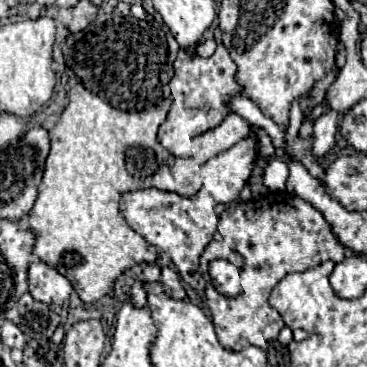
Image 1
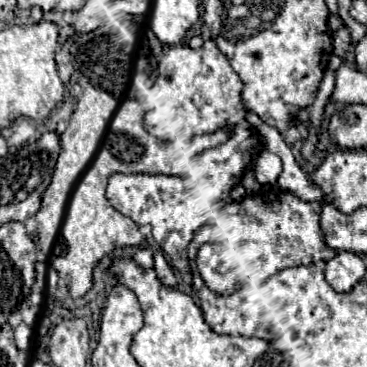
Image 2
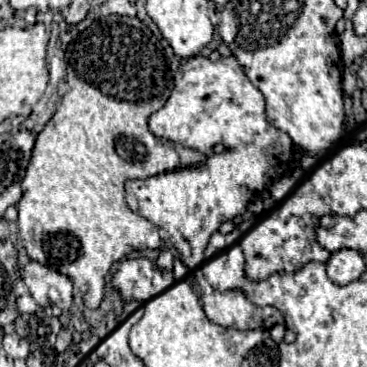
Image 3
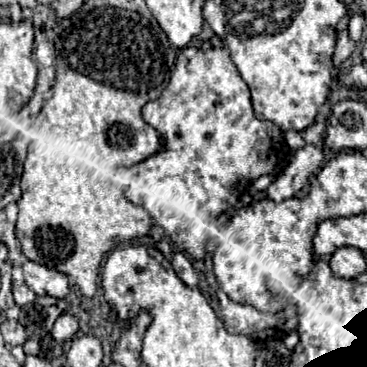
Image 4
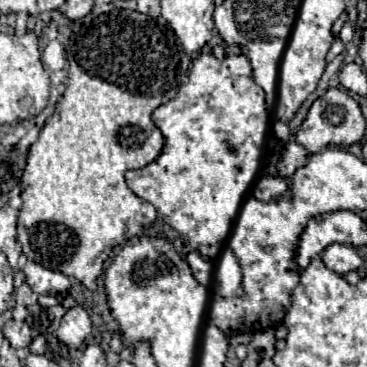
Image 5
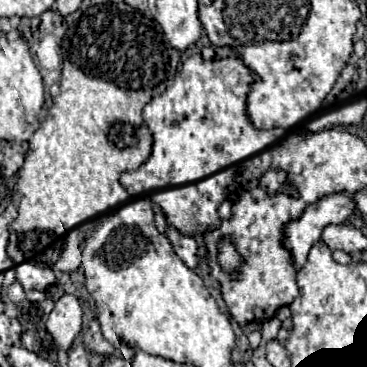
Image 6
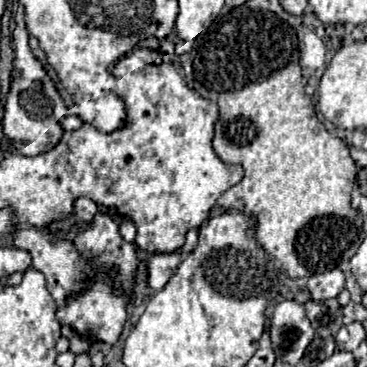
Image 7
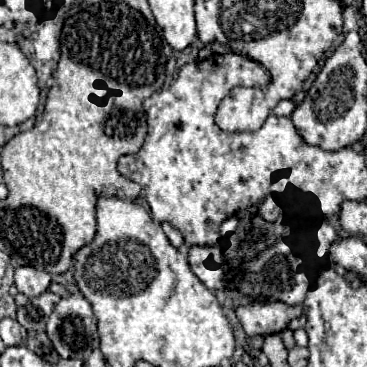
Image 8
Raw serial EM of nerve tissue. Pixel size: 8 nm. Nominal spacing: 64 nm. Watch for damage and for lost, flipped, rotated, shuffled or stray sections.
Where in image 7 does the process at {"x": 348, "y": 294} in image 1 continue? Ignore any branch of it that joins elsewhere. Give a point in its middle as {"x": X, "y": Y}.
{"x": 6, "y": 261}

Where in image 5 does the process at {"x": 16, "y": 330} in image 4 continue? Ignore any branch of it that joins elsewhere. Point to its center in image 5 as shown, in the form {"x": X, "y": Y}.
{"x": 19, "y": 335}

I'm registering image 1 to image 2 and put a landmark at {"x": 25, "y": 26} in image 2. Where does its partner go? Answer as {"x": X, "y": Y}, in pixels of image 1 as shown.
{"x": 21, "y": 26}

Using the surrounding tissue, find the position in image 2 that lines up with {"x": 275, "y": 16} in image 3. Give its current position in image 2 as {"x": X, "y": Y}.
{"x": 261, "y": 4}

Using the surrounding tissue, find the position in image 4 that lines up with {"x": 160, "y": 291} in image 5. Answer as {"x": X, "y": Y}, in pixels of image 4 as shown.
{"x": 150, "y": 289}

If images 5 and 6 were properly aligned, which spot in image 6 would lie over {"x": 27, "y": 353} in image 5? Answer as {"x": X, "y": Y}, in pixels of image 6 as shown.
{"x": 16, "y": 348}

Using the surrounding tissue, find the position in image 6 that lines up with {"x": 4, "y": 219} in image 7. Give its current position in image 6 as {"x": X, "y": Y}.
{"x": 347, "y": 193}

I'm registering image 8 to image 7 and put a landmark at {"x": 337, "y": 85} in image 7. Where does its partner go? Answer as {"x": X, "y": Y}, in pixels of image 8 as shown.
{"x": 23, "y": 80}

